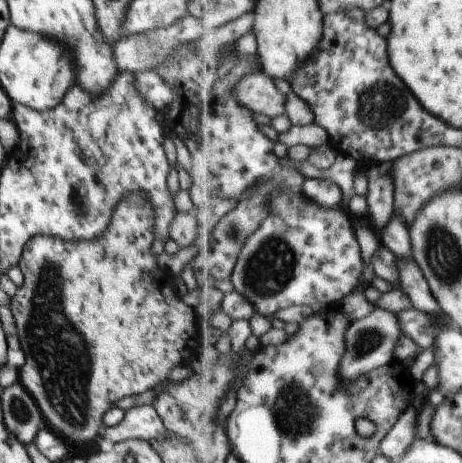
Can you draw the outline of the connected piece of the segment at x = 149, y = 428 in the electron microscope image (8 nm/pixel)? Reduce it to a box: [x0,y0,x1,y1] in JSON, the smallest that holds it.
[102,405,168,442]

